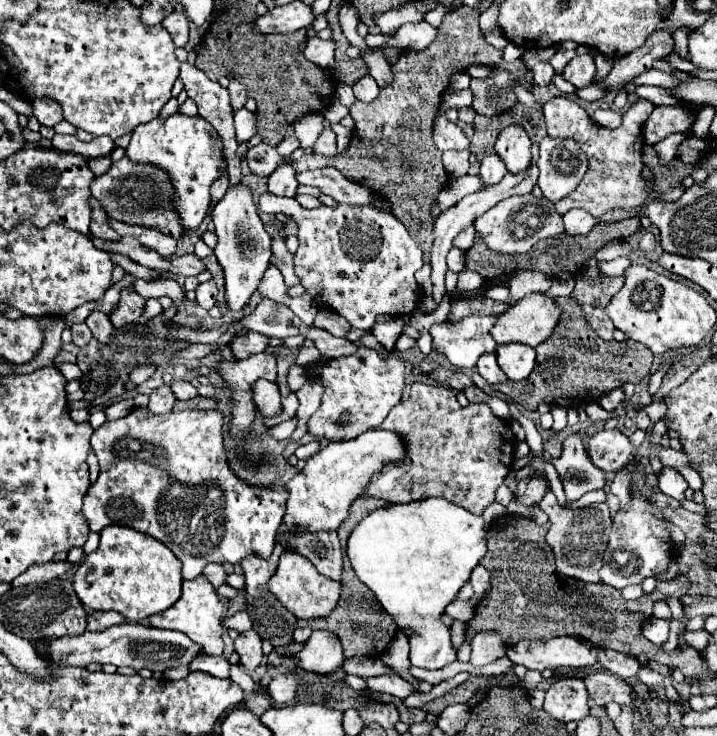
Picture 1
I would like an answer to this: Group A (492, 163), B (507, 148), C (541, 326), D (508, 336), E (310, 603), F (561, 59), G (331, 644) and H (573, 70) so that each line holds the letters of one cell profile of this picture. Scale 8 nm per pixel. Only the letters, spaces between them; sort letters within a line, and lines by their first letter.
A
B
C D
E
F
G
H

